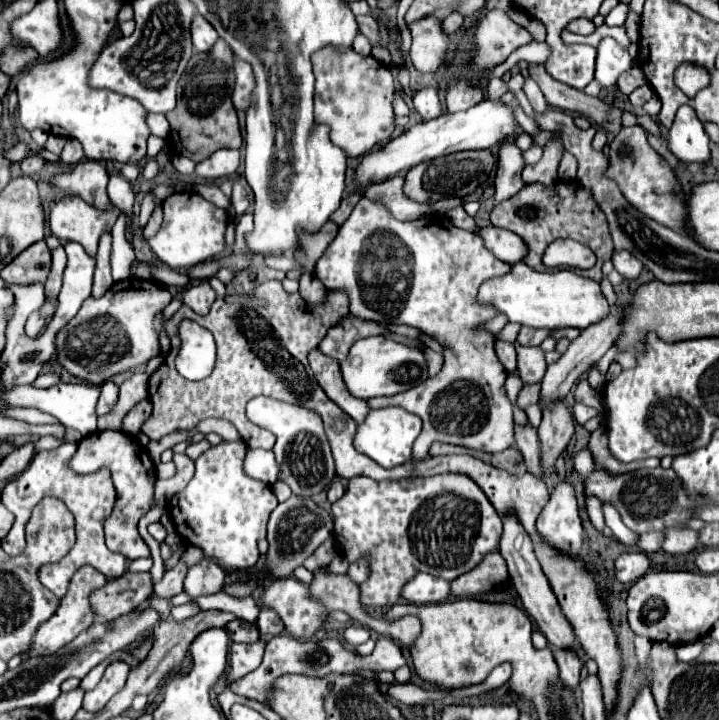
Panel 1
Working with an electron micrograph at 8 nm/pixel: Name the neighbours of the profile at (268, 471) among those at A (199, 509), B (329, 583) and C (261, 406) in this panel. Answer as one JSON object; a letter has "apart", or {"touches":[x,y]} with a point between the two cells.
{"A":{"touches":[247,474]},"B":"apart","C":{"touches":[276,463]}}

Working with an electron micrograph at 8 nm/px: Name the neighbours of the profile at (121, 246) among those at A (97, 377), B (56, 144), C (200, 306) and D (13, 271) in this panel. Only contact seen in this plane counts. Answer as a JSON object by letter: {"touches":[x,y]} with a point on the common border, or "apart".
{"A":{"touches":[122,279]},"B":"apart","C":"apart","D":"apart"}

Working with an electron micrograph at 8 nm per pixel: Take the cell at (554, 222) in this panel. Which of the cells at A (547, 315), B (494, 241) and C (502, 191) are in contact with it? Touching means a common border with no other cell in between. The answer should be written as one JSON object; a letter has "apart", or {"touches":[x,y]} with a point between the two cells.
{"A":{"touches":[532,267]},"B":{"touches":[516,234]},"C":{"touches":[510,197]}}

